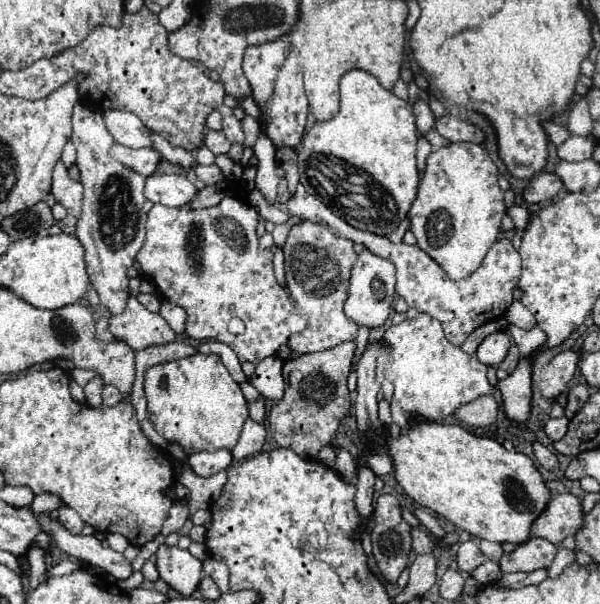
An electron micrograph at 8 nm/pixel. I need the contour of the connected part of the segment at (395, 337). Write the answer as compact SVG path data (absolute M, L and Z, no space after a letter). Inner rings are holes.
M427 313L391 325L383 337L391 345L387 379L393 381L395 393L391 399L391 413L399 427L405 427L411 413L421 413L425 419L444 422L463 403L493 391L487 381L487 365L475 355L465 353L461 347L445 339L441 323Z

